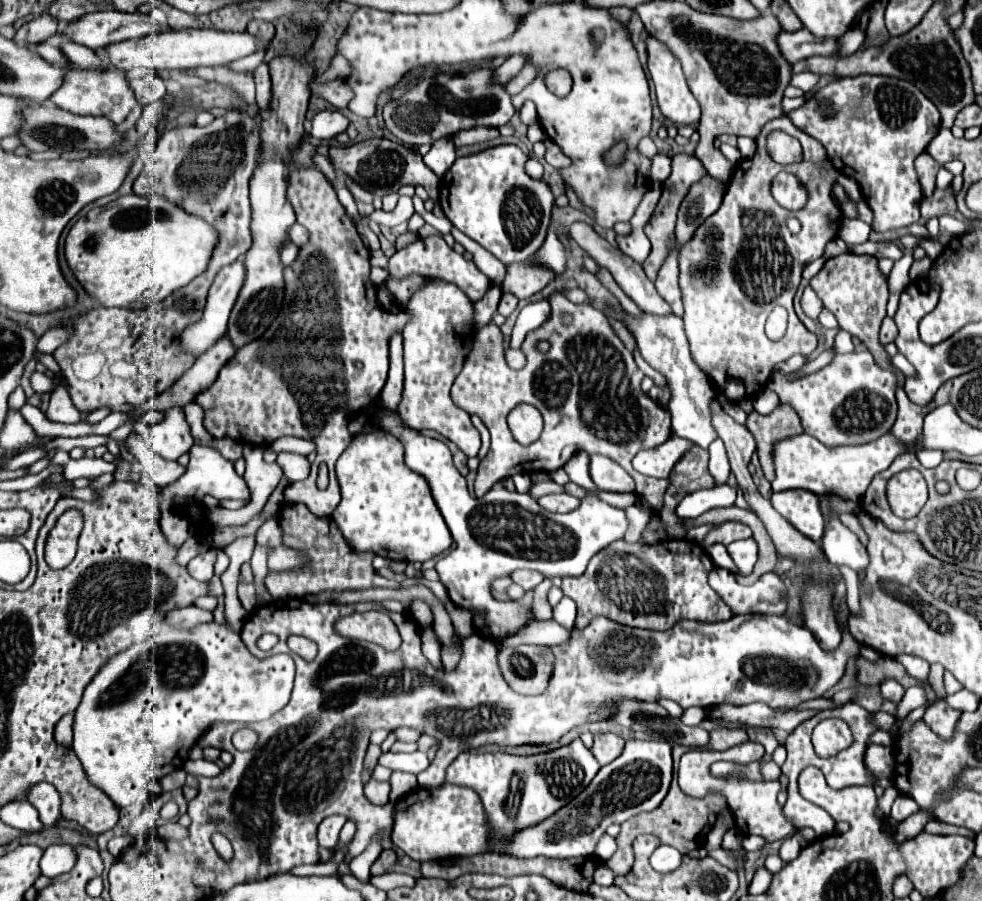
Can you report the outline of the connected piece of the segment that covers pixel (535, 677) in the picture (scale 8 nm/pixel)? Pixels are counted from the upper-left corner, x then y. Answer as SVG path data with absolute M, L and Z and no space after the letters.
M504 646L498 652L498 662L504 680L518 694L542 694L554 672L554 654L550 646Z

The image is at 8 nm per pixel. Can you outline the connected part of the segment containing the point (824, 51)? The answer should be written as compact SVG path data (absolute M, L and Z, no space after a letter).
M806 28L798 32L780 32L776 36L776 44L788 64L810 56L828 56L830 52L834 52L836 42L838 40L818 40Z

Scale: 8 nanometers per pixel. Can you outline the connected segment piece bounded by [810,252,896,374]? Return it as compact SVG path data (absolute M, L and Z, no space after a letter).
M842 254L830 258L824 268L810 280L810 286L816 290L824 308L828 308L840 322L842 330L850 332L852 336L860 338L874 356L876 364L892 374L894 368L890 364L890 356L878 340L882 318L886 316L886 302L888 302L888 284L882 272L878 270L878 260L874 256L856 256L856 254Z

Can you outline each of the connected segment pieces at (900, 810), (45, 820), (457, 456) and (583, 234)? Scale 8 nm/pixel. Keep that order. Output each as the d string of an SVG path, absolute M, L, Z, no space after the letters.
M901 796L897 797L894 804L892 804L890 816L892 816L896 822L902 822L902 820L906 820L910 814L914 814L914 812L918 812L918 804L910 797Z
M48 782L36 784L30 790L30 796L26 796L26 800L38 810L40 820L46 828L60 818L60 794L52 784Z
M450 444L450 452L452 452L452 456L454 456L454 466L460 470L460 474L462 476L466 476L468 474L468 466L466 466L466 456L454 446L454 444Z
M584 222L572 224L570 234L572 234L572 238L576 240L576 244L578 244L590 258L594 258L602 268L606 268L606 270L614 276L616 284L618 284L618 286L620 286L620 288L622 288L622 290L624 290L624 292L626 292L644 312L650 312L650 314L654 314L654 316L670 316L670 314L672 314L670 304L656 292L654 284L646 278L642 266L640 266L636 260L632 260L630 256L622 254L618 248L610 246L602 236L598 236L598 234L596 234L588 224L584 224Z

